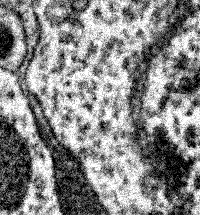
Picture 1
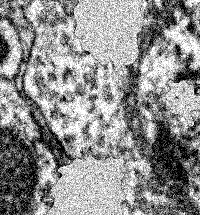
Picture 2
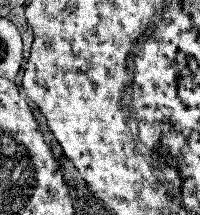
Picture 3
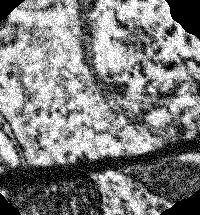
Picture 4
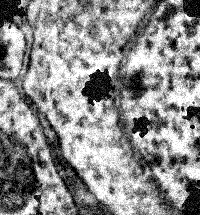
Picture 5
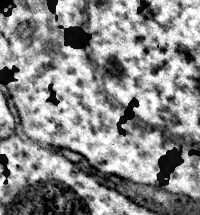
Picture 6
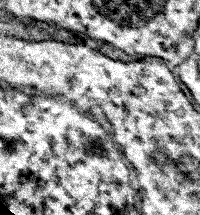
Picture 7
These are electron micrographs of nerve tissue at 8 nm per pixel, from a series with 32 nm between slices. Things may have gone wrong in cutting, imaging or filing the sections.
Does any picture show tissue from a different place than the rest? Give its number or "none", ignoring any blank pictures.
none

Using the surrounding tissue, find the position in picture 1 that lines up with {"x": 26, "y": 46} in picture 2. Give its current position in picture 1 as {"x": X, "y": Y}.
{"x": 31, "y": 40}

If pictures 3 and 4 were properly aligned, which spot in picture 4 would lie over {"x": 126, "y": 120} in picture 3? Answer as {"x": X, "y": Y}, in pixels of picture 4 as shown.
{"x": 130, "y": 115}

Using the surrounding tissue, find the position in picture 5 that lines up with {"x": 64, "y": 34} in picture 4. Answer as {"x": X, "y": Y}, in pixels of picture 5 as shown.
{"x": 125, "y": 18}

